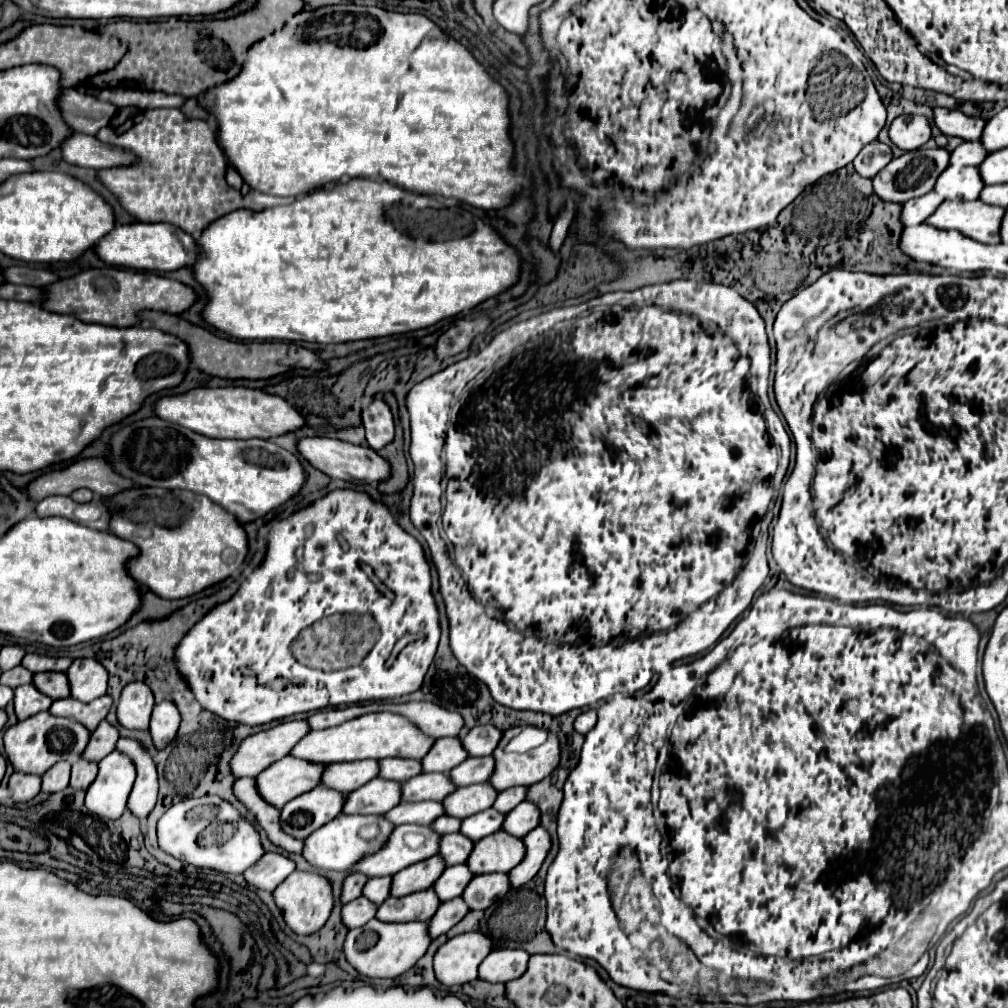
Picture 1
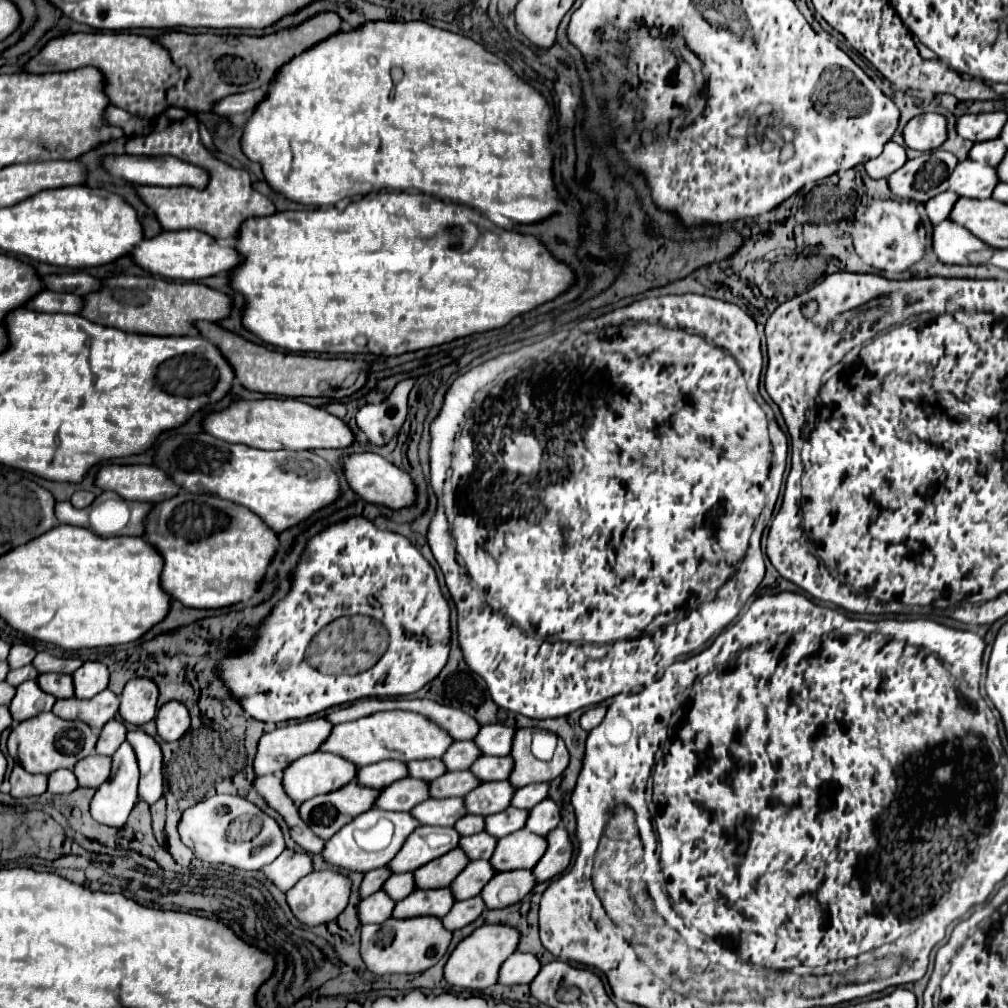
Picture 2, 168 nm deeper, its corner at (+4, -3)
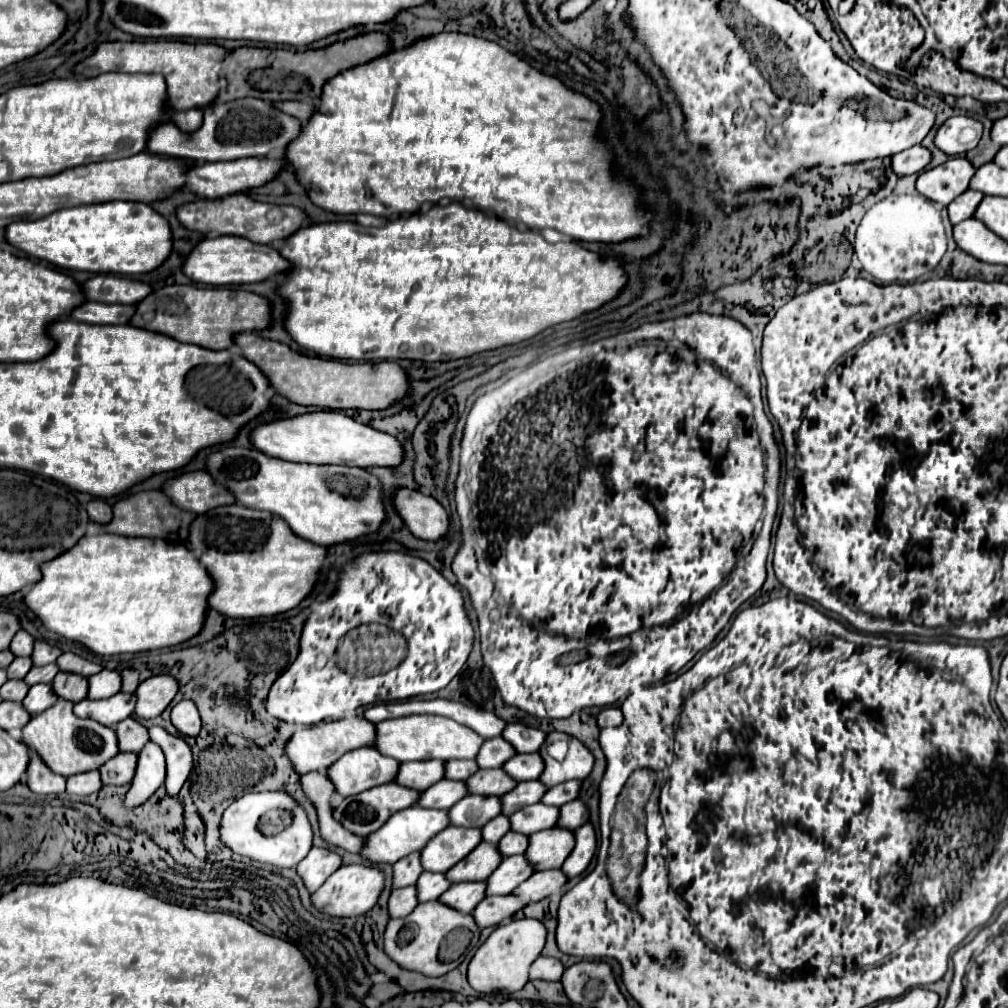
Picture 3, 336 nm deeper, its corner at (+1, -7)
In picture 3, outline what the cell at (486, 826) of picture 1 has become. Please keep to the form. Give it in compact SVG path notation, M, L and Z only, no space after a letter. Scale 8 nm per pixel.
M537 803L533 807L523 807L511 815L511 829L531 835L543 829L555 827L559 821L559 807Z

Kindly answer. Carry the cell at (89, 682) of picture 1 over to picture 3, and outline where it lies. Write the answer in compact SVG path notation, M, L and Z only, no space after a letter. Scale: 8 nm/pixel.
M103 669L101 673L95 673L89 677L89 697L91 699L105 699L113 697L121 691L121 673Z

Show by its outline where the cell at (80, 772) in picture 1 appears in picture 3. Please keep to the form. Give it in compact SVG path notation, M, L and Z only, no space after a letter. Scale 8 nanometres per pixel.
M119 753L109 759L99 771L103 785L125 785L135 777L135 759L137 753Z

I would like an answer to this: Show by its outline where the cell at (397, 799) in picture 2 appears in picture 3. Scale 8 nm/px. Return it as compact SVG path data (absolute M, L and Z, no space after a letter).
M443 779L439 783L435 783L433 787L429 787L421 799L419 805L421 807L429 807L429 809L449 809L453 807L459 799L467 797L467 783L465 781L451 781L451 779Z

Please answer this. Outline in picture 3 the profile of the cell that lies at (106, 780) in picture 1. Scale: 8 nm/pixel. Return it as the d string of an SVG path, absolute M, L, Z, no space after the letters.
M147 743L139 751L137 773L125 797L125 805L137 807L143 801L147 801L147 797L151 797L157 791L157 787L163 785L165 775L167 775L167 761L163 761L161 747L157 743Z

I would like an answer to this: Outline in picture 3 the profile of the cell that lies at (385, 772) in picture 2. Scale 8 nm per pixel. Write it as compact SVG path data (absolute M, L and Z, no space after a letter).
M441 759L409 761L409 763L403 763L403 767L399 769L395 781L399 785L425 791L425 787L431 787L433 783L437 783L445 777L443 775L445 765L447 765L447 761L441 761Z

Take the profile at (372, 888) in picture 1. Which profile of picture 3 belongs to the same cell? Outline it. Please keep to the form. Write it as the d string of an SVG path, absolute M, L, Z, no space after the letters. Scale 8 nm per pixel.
M423 871L423 875L417 881L417 891L419 891L419 901L431 901L431 899L439 899L449 887L453 885L453 881L449 881L445 875L441 873L431 873L431 871Z

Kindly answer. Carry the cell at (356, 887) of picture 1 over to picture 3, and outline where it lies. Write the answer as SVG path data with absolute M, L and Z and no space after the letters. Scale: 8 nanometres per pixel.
M415 851L403 859L399 859L393 865L393 887L407 887L407 885L415 885L415 879L419 879L419 875L423 873L423 867L419 863L419 855L421 851Z

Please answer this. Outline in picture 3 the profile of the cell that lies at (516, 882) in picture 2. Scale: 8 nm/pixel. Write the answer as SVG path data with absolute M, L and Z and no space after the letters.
M549 869L549 871L535 871L525 883L521 883L513 893L521 895L529 901L541 901L549 897L551 893L559 891L567 883L567 875L563 875L561 869Z

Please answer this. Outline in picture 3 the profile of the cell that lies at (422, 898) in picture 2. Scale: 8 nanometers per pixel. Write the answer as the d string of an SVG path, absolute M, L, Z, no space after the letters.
M469 881L469 883L455 883L455 887L451 887L447 891L447 895L439 897L439 901L447 903L449 907L455 907L457 911L463 913L471 913L479 901L485 899L485 881Z

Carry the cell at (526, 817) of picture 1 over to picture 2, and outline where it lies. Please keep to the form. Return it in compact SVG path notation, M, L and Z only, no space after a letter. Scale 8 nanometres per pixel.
M552 799L540 801L536 807L528 811L528 823L524 829L536 833L536 835L546 835L560 823L560 811Z

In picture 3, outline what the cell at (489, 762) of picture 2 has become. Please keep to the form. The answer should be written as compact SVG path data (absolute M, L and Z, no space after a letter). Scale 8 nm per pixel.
M519 753L503 765L503 771L519 781L539 779L539 775L543 773L543 757L539 753Z

